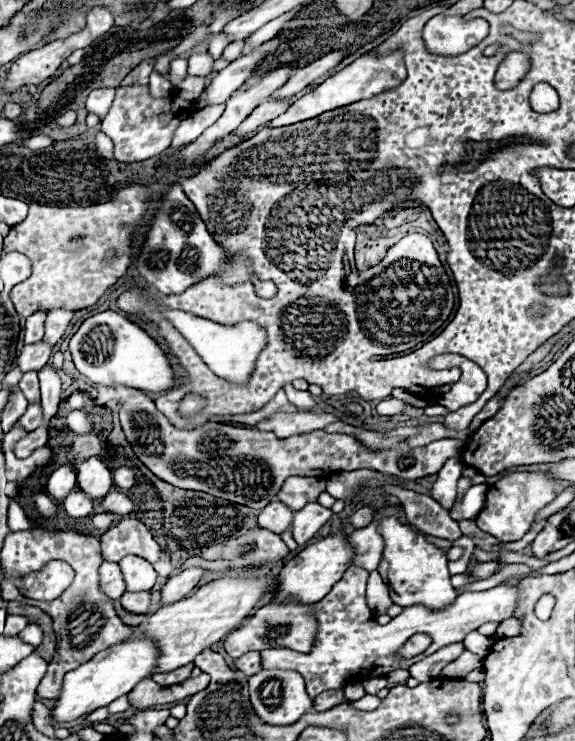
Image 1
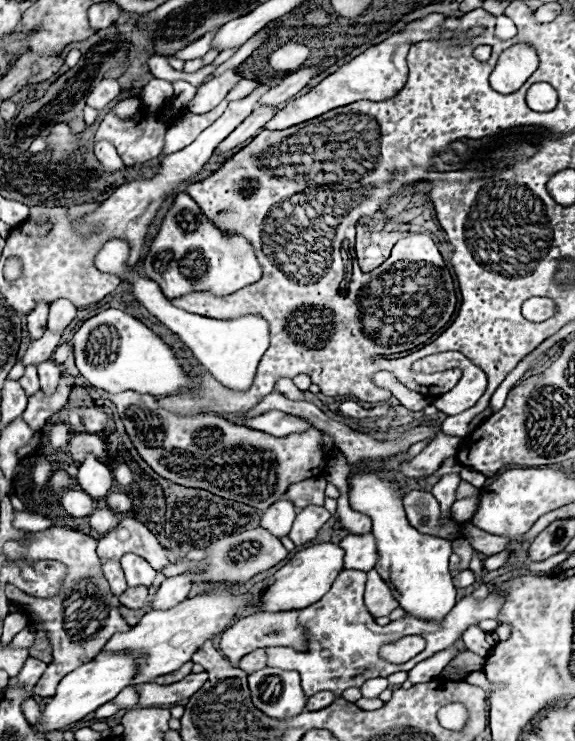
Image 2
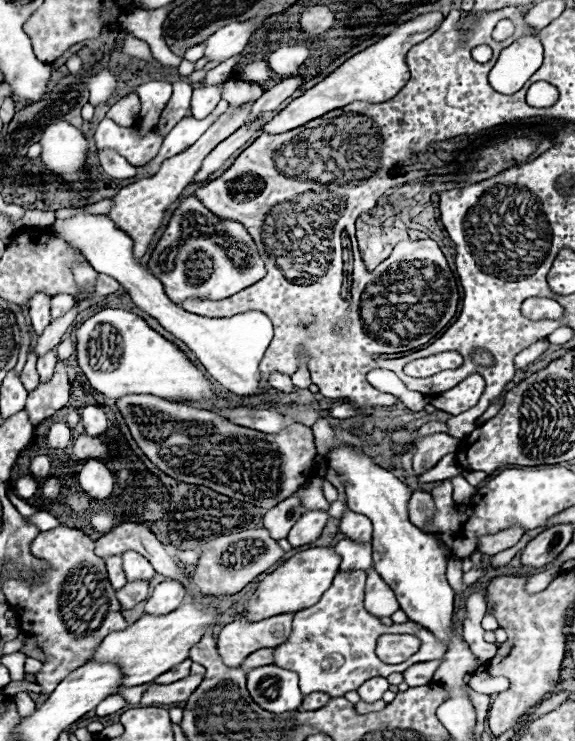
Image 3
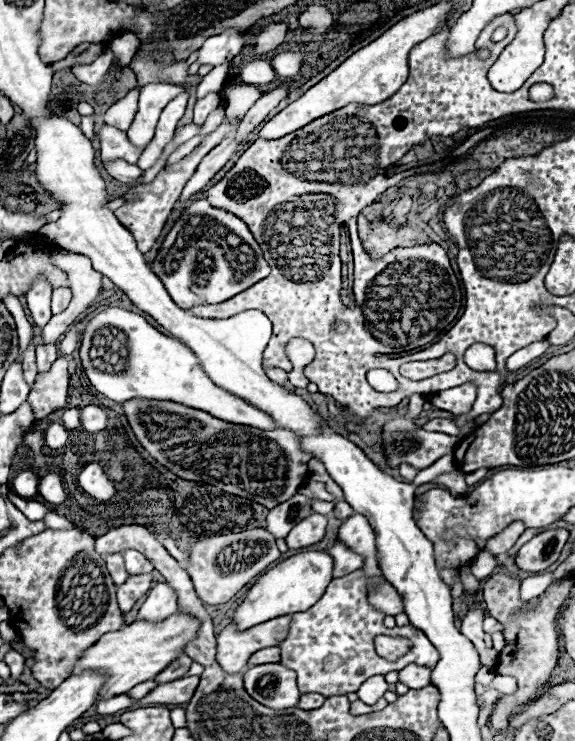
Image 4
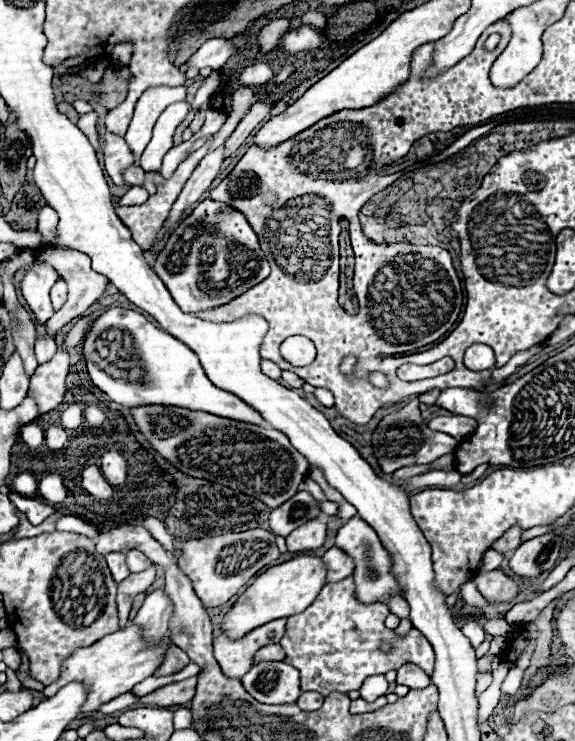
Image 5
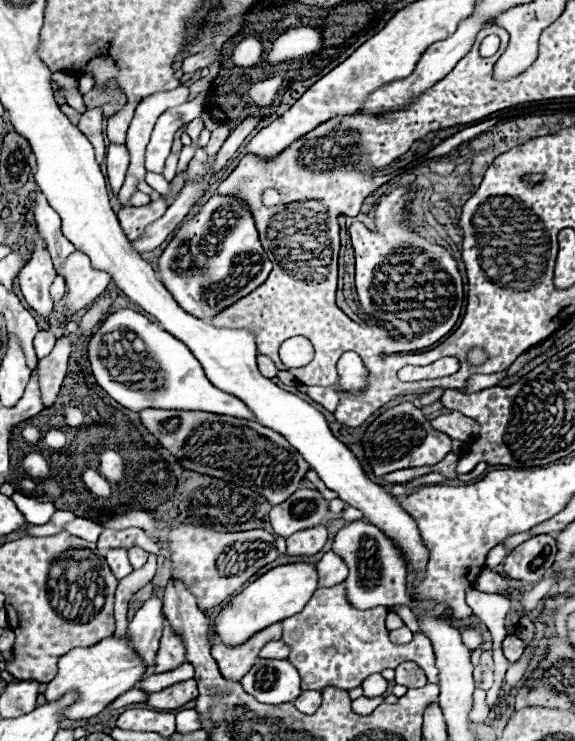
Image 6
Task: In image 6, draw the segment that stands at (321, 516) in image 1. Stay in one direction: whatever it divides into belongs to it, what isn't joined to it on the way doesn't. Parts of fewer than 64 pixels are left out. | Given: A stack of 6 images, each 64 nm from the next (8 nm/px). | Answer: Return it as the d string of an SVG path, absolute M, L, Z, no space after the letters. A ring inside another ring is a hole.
M316 526L308 530L294 532L292 536L286 538L288 544L288 556L298 556L298 558L310 558L322 550L326 544L326 526Z

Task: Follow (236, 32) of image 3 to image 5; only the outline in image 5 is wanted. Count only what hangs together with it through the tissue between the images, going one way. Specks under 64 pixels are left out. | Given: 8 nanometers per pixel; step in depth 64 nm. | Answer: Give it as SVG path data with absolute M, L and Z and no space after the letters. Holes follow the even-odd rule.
M212 38L186 62L188 68L222 68L228 58L236 54L236 46L228 38Z

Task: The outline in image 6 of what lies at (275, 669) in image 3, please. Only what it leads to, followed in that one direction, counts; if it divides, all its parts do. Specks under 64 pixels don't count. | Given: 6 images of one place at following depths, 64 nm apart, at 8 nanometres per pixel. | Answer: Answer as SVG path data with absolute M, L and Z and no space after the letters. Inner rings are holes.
M258 658L242 678L242 686L262 704L284 704L300 694L300 676L288 660Z

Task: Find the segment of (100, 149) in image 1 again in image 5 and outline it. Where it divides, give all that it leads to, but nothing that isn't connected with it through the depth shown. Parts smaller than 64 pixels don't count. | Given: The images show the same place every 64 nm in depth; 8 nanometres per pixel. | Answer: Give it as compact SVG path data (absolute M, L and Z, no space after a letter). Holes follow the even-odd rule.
M130 166L124 170L124 182L126 184L132 184L132 186L144 185L144 170L142 168L136 168L136 166Z

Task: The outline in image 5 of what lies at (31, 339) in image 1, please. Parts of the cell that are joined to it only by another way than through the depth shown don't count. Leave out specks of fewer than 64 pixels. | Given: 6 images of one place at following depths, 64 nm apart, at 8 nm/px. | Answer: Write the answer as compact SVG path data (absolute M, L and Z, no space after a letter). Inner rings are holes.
M36 260L20 280L22 296L26 298L30 310L36 314L38 322L46 322L54 314L54 308L50 302L50 288L56 280L58 280L56 270L50 264L40 260Z

